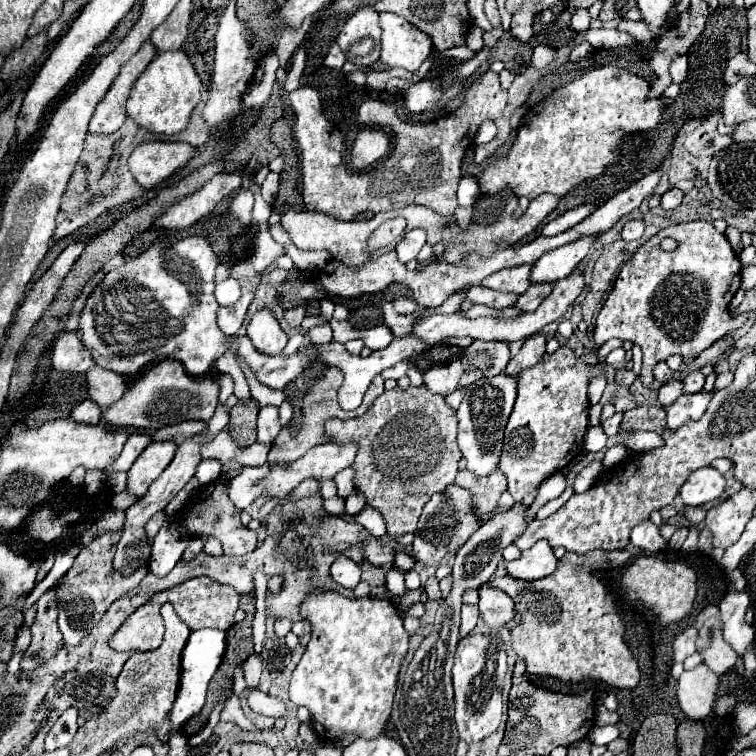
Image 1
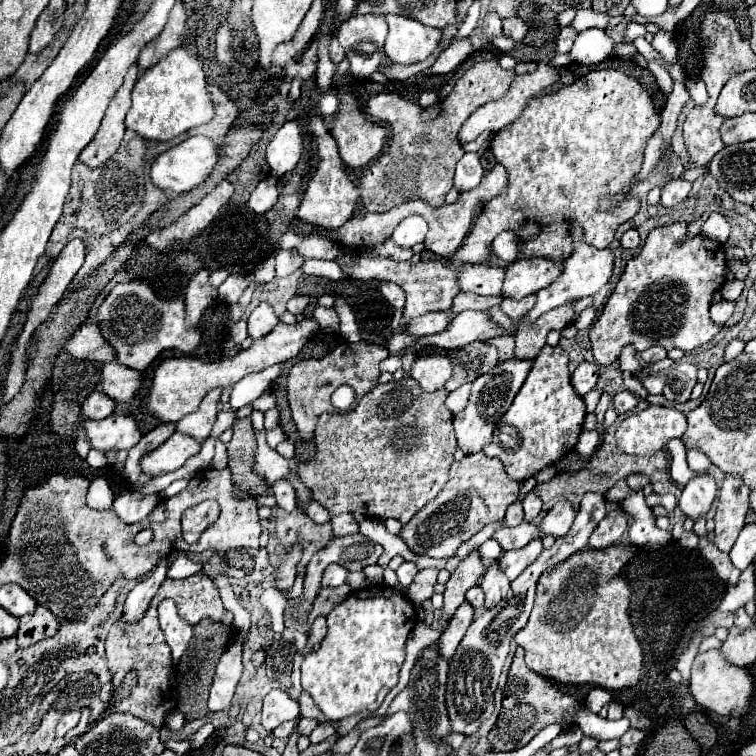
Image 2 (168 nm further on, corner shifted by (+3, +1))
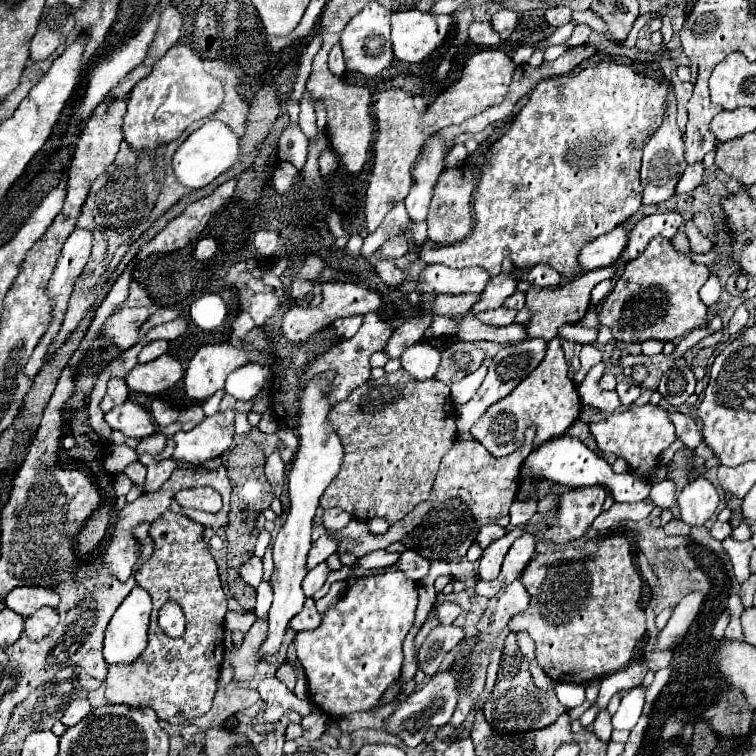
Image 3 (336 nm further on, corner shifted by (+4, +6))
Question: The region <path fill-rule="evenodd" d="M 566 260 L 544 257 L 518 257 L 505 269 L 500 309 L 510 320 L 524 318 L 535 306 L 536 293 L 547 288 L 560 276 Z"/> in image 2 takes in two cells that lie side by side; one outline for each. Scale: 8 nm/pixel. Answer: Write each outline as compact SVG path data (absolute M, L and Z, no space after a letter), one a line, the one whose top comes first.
M518 257L505 269L505 279L502 288L503 297L523 298L536 295L547 288L560 276L566 260L552 260L544 257Z
M528 295L523 298L512 298L512 297L503 297L501 302L500 309L510 320L517 320L524 318L525 314L535 306L537 300L536 295Z

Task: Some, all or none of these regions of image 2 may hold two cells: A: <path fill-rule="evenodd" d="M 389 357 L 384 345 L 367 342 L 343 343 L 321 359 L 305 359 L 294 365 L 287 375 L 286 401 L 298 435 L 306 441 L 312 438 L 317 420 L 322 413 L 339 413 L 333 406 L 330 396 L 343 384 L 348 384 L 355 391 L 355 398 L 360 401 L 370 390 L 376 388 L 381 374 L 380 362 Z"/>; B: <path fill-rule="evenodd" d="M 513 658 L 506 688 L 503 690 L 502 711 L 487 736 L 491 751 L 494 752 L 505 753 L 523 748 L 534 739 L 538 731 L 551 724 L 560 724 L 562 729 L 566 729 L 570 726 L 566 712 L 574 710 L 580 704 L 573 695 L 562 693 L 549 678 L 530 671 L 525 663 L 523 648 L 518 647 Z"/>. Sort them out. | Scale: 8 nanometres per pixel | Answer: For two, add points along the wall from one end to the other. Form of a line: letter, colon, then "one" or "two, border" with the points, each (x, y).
A: one
B: one

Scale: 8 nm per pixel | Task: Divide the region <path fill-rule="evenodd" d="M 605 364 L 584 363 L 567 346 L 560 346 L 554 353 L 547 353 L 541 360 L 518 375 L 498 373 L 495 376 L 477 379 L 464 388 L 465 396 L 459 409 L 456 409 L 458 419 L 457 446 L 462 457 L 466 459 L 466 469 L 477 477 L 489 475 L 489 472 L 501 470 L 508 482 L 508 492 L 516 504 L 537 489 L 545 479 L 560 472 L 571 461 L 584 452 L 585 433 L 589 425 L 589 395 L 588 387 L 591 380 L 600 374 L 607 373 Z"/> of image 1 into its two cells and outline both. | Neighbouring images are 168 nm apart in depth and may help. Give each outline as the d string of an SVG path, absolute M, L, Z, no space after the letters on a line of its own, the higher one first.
M560 346L554 353L545 352L538 363L518 374L517 395L504 429L498 464L516 504L584 452L583 441L590 427L588 387L593 378L607 373L605 369L605 364L589 365L569 347Z
M504 372L477 379L477 382L464 388L465 396L459 409L456 409L458 419L456 440L462 457L466 459L466 469L477 477L489 475L489 472L498 470L504 429L515 404L517 386L518 375L507 375Z

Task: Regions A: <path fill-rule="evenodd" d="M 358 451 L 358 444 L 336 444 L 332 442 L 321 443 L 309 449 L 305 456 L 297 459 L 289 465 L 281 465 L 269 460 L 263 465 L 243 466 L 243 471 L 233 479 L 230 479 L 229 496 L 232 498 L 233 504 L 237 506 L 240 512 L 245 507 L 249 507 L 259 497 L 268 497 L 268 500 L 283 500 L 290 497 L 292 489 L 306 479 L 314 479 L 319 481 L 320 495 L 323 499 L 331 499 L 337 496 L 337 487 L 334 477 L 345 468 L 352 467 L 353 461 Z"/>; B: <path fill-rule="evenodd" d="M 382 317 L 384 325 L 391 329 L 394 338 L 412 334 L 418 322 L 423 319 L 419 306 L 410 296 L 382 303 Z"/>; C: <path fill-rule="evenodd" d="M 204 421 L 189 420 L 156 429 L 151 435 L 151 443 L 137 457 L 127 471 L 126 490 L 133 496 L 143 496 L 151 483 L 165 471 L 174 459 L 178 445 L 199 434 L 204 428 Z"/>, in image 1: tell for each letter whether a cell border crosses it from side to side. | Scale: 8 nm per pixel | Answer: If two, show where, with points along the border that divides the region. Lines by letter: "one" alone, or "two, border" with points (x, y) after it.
A: one
B: two, border (392, 301), (393, 307), (402, 314), (419, 310)
C: two, border (152, 442), (171, 439), (177, 446)

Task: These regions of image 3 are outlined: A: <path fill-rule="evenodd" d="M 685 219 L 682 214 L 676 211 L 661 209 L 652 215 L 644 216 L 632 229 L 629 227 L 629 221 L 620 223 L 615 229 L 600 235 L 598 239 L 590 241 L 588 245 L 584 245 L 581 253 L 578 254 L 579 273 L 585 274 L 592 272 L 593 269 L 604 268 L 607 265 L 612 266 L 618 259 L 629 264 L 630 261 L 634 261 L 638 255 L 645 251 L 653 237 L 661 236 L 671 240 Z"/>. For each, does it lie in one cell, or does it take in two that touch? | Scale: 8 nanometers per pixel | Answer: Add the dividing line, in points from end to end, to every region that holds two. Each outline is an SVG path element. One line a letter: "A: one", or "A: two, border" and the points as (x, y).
A: two, border (630, 228), (627, 244), (620, 252), (619, 258)

